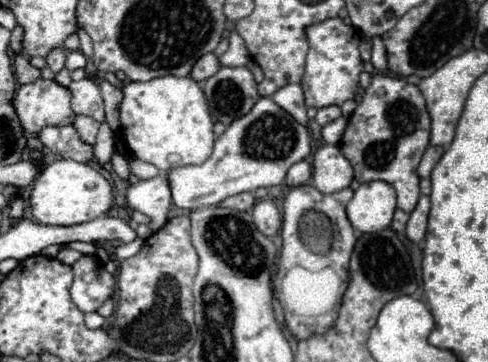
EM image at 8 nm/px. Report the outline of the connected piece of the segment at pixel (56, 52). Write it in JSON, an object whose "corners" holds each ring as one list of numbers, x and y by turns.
{"corners":[[53,48,49,54,47,54,47,64,53,72,59,72,63,66,65,66,65,50,63,48]]}

